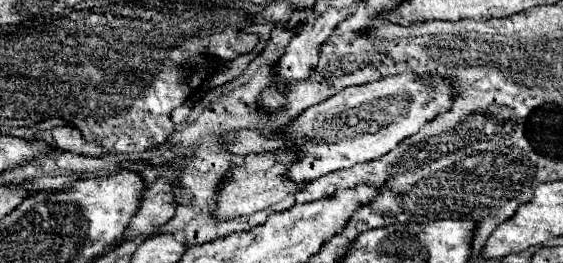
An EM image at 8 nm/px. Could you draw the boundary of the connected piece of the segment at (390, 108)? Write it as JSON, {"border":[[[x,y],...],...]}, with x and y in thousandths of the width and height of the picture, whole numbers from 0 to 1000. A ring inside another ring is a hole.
{"border":[[[705,281],[645,327],[613,335],[577,388],[545,411],[535,441],[538,456],[531,449],[520,464],[517,563],[542,593],[513,631],[513,677],[524,692],[556,692],[584,654],[670,608],[698,570],[712,532],[744,502],[751,471],[776,449],[783,426],[794,426],[808,365],[808,312],[773,281]]]}

